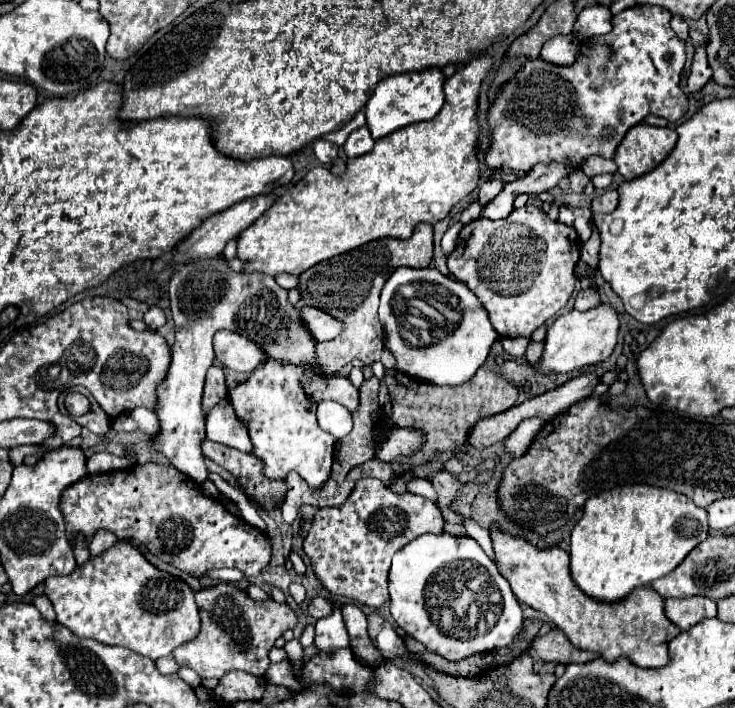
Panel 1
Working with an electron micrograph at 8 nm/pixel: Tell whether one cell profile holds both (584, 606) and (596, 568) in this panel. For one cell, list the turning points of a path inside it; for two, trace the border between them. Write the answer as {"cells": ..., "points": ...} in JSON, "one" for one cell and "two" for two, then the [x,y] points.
{"cells":"two","points":[[569,553],[570,573],[574,583],[586,595],[594,599],[599,599],[603,602],[616,602],[624,599],[636,587],[649,586]]}

